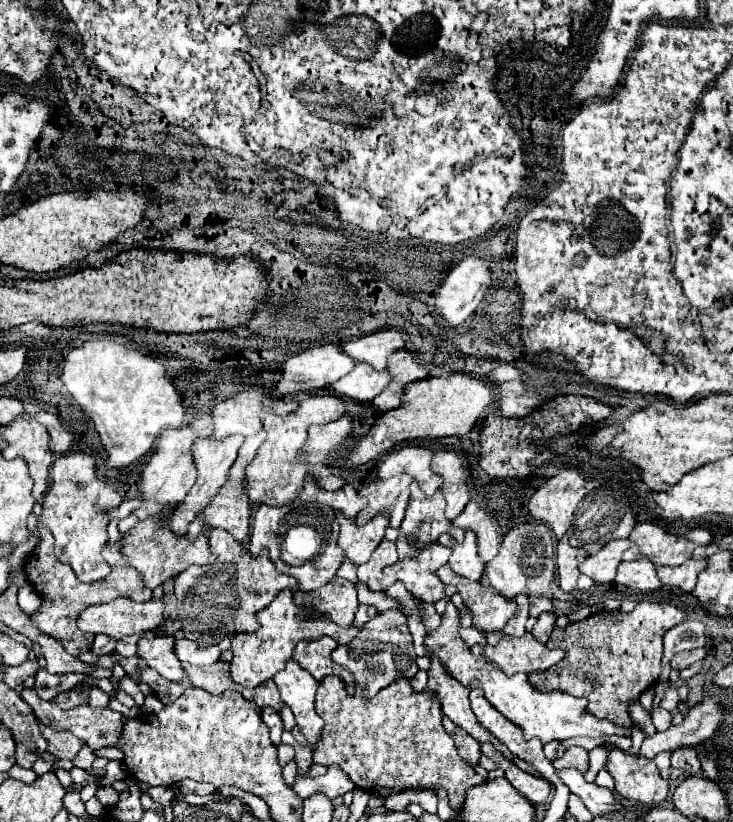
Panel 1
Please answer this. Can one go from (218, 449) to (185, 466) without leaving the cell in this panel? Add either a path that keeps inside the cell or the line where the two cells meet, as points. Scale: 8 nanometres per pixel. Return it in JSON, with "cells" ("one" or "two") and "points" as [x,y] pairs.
{"cells":"two","points":[[173,507],[183,503],[183,500],[187,497],[189,490],[191,490],[197,479],[197,465],[192,453],[193,444],[199,438],[212,437]]}

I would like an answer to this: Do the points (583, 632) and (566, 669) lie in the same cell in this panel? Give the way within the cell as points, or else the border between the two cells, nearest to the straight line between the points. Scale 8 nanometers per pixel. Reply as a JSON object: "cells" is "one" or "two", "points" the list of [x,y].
{"cells":"one","points":[[575,651]]}

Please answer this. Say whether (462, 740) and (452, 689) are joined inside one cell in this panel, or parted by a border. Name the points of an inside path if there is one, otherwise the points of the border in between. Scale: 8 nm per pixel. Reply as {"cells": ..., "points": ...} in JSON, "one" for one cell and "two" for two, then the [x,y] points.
{"cells":"two","points":[[444,715],[448,716],[456,725],[462,727],[464,731],[467,731],[473,738],[475,738],[475,740],[478,740],[480,743]]}

